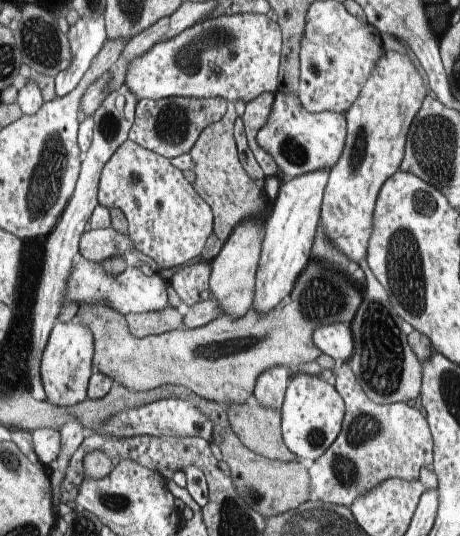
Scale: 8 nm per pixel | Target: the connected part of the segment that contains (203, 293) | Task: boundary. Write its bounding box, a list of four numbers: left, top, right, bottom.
[169,258,212,308]

